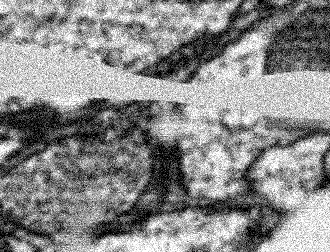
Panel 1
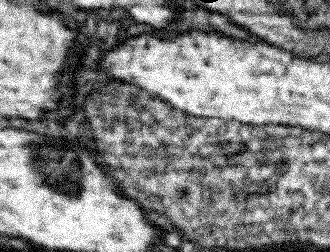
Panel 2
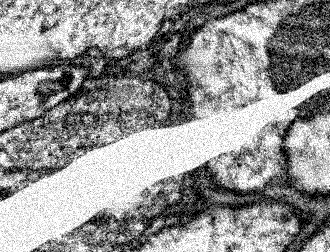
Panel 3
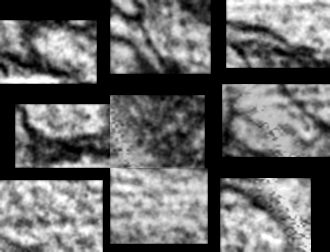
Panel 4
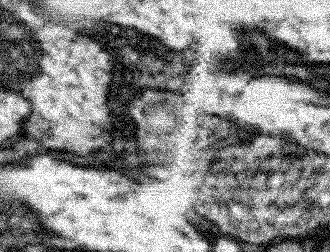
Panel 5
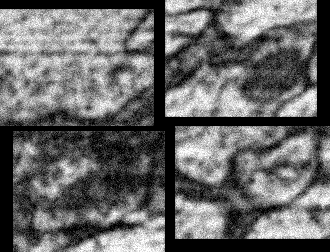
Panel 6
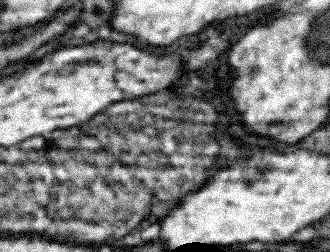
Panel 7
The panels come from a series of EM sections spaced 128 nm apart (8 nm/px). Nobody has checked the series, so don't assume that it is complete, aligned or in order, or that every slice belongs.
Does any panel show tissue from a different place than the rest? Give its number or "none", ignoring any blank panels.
none

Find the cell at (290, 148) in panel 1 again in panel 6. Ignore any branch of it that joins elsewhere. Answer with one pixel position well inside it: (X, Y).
(273, 179)

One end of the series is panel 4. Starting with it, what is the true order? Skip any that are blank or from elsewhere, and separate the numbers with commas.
4, 6, 1, 3, 5, 7, 2

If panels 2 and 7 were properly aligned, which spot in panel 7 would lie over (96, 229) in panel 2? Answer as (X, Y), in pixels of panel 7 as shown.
(230, 217)

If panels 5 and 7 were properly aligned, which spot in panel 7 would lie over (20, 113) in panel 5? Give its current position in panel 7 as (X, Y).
(314, 121)

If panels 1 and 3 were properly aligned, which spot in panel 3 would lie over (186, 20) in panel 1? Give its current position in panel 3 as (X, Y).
(173, 1)

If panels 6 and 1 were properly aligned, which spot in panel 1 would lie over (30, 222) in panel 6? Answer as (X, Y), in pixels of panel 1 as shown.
(25, 227)

